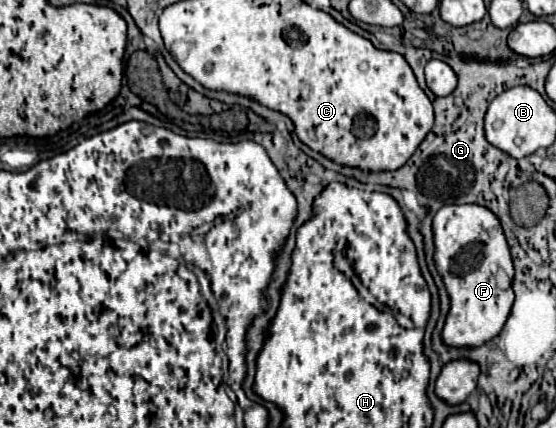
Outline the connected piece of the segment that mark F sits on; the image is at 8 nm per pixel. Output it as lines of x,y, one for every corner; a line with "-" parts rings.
468,203
468,205
444,205
436,217
434,217
434,245
436,245
436,267
440,275
444,277
444,283
450,293
450,313
442,331
442,339
450,347
478,347
484,341
490,341
496,337
504,323
510,317
512,305
514,305
514,263
510,255
508,241
504,237
500,219
482,205

